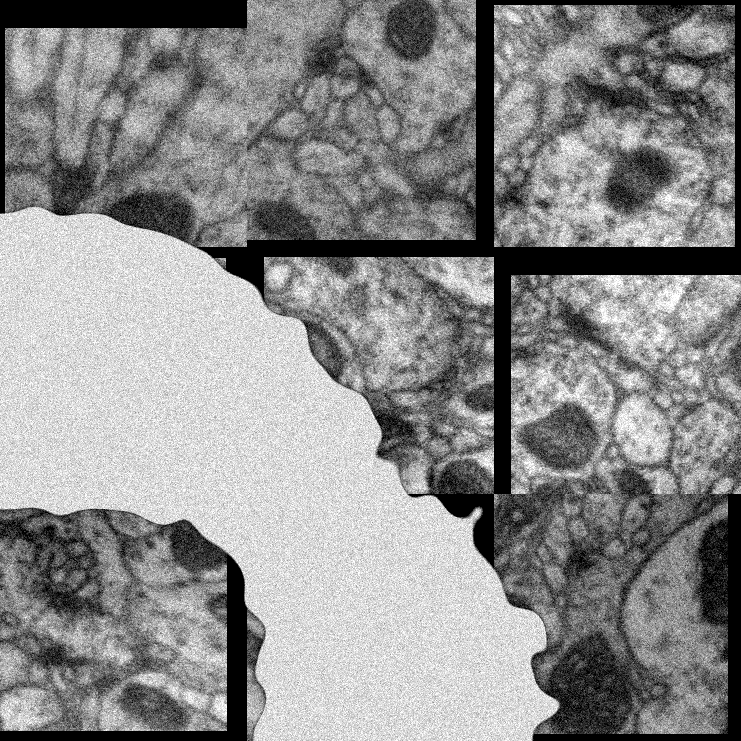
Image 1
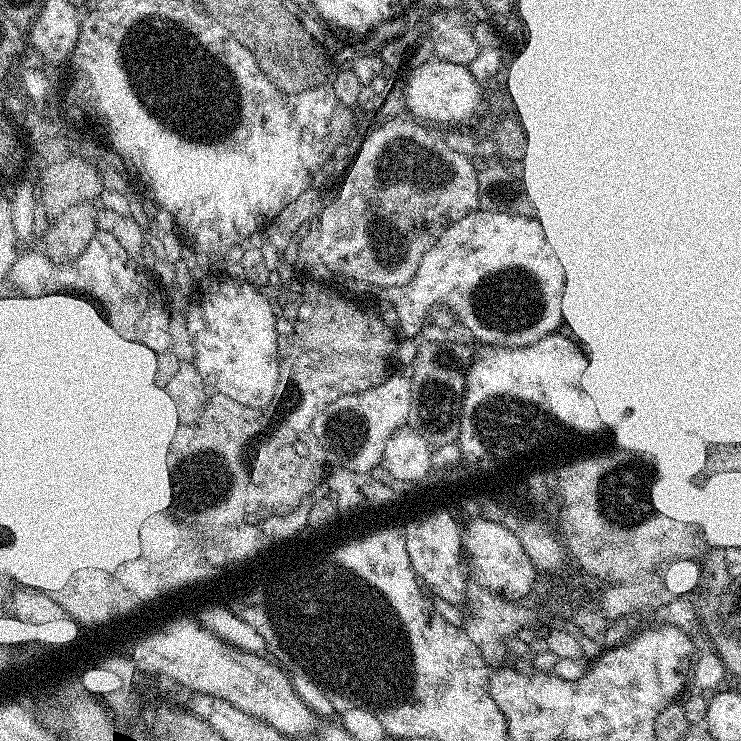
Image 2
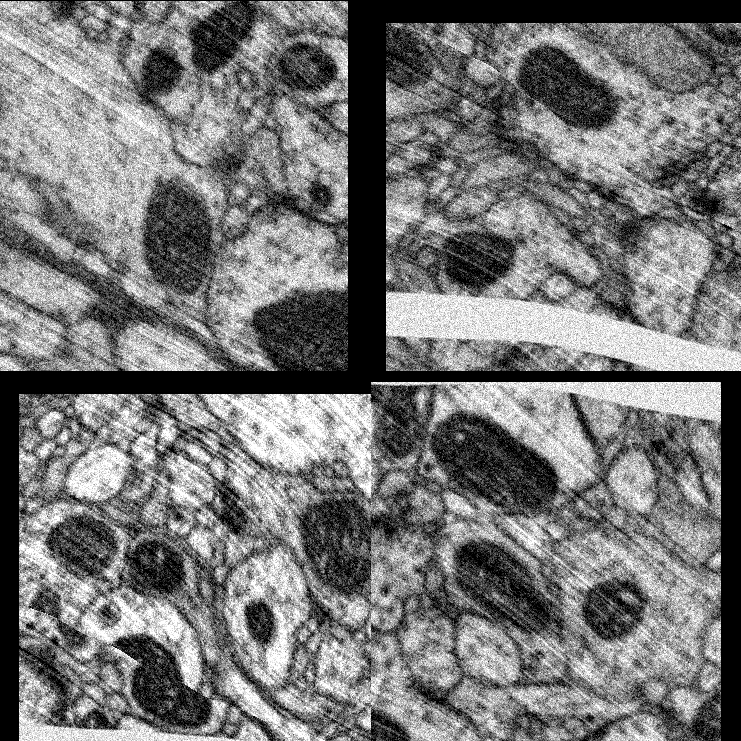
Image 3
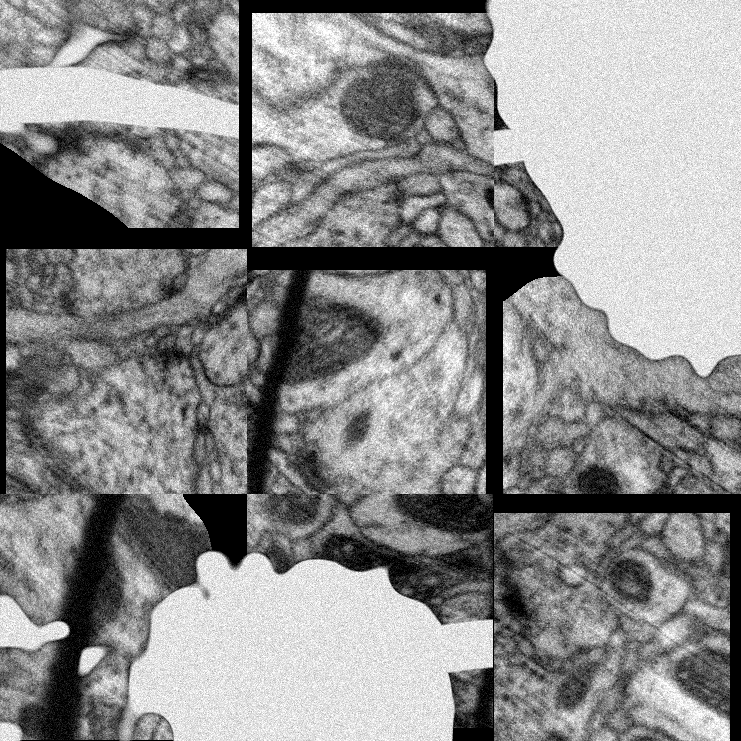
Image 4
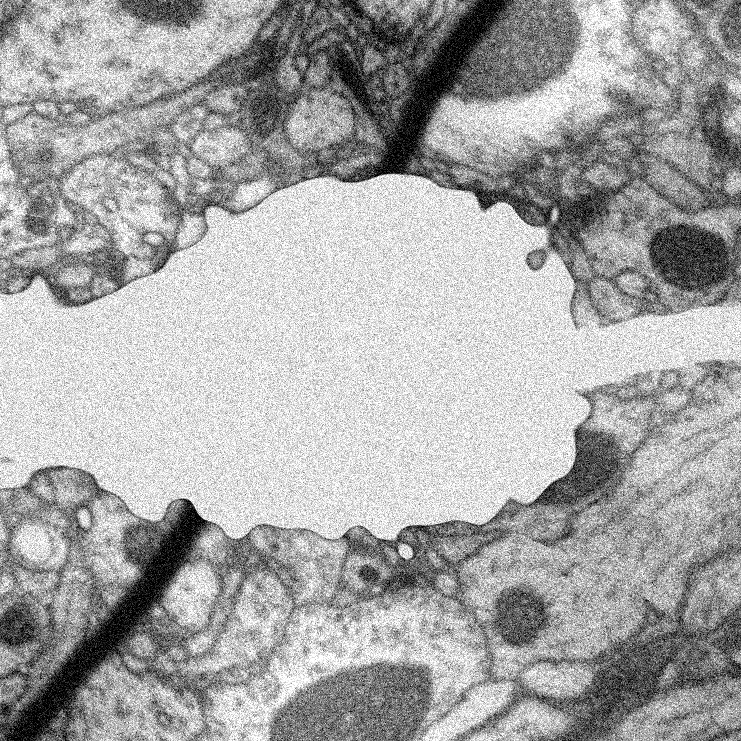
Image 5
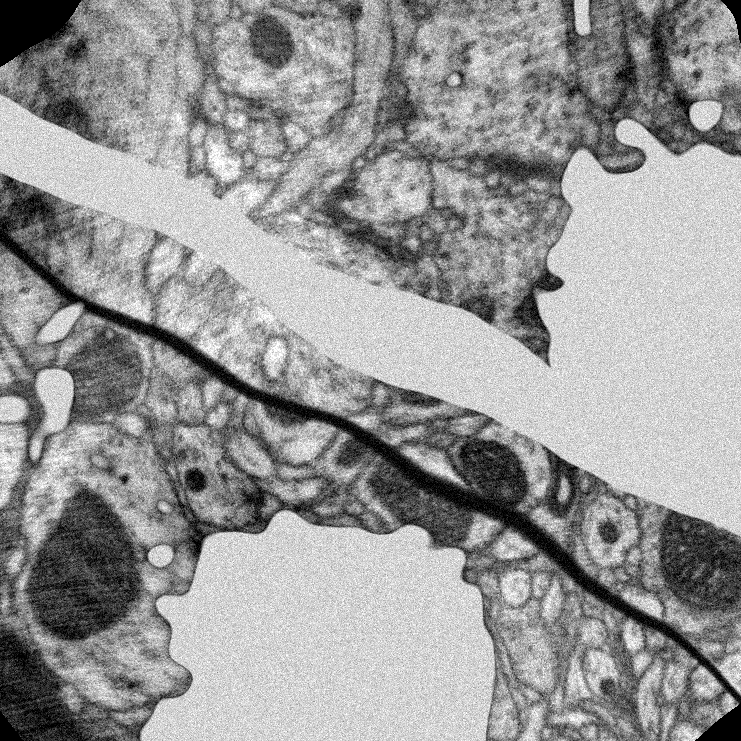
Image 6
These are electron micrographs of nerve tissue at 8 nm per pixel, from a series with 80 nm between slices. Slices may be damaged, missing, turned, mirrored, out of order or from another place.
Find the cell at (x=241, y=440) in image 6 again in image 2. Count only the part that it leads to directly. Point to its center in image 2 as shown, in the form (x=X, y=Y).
(x=409, y=455)

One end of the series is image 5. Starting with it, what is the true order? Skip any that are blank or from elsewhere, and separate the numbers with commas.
5, 2, 3, 1, 6, 4

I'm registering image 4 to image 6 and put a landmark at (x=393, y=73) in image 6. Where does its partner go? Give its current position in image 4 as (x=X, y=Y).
(x=133, y=340)

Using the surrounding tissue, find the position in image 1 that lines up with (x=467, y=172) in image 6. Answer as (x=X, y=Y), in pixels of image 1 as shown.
(x=552, y=308)

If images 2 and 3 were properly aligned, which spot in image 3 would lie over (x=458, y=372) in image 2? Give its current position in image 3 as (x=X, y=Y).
(x=434, y=396)

